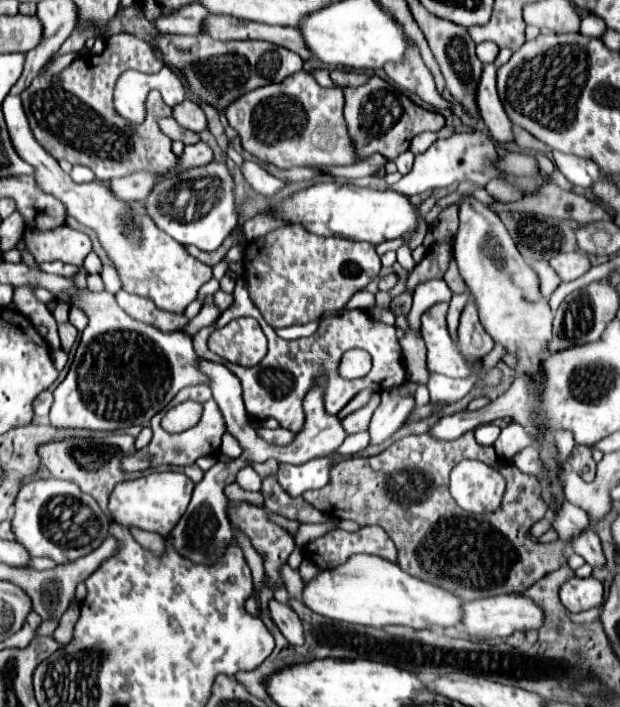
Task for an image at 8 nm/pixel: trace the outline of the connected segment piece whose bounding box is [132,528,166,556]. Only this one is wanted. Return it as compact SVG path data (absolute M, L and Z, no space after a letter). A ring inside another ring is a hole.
M134 528L132 530L132 536L138 544L142 544L142 548L154 552L154 556L162 556L166 552L166 544L164 544L164 538L160 534L154 534L154 532L144 532L144 530L138 530Z

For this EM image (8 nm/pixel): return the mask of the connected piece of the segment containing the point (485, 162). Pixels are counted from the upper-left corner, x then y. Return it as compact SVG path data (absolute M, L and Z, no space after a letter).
M472 130L472 132L456 132L450 138L438 138L426 152L418 154L414 160L412 170L392 188L400 194L412 196L412 194L422 194L424 190L434 190L440 186L450 186L450 184L458 184L462 180L470 180L474 184L486 186L490 180L494 178L502 178L504 182L512 184L514 188L522 190L524 194L536 194L548 180L544 174L536 174L536 176L512 176L506 174L502 170L496 168L498 164L498 154L494 150L494 144L490 140L490 136L486 136L484 132Z

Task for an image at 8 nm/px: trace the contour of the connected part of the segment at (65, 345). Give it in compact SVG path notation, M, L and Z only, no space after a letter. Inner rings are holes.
M68 322L68 324L60 324L58 326L58 332L60 332L60 340L62 340L62 350L64 352L70 352L70 348L72 348L72 344L76 340L78 330Z

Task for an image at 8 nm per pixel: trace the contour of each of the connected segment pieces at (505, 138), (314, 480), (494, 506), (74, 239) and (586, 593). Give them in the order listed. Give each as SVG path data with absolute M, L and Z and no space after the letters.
M494 64L482 66L482 78L478 82L478 110L482 114L482 122L486 124L492 140L496 140L498 144L506 144L512 140L512 122L506 116L496 92Z
M314 458L300 466L280 464L276 478L290 496L302 496L302 492L306 490L316 490L328 484L330 466L332 466L330 458Z
M462 460L450 472L452 498L462 510L472 514L492 514L498 510L504 488L502 474L480 460Z
M58 226L58 230L24 230L24 246L38 264L62 260L80 266L92 250L90 238L68 226Z
M570 578L564 582L560 590L562 604L568 612L584 612L590 608L598 608L604 602L602 584L596 578Z

